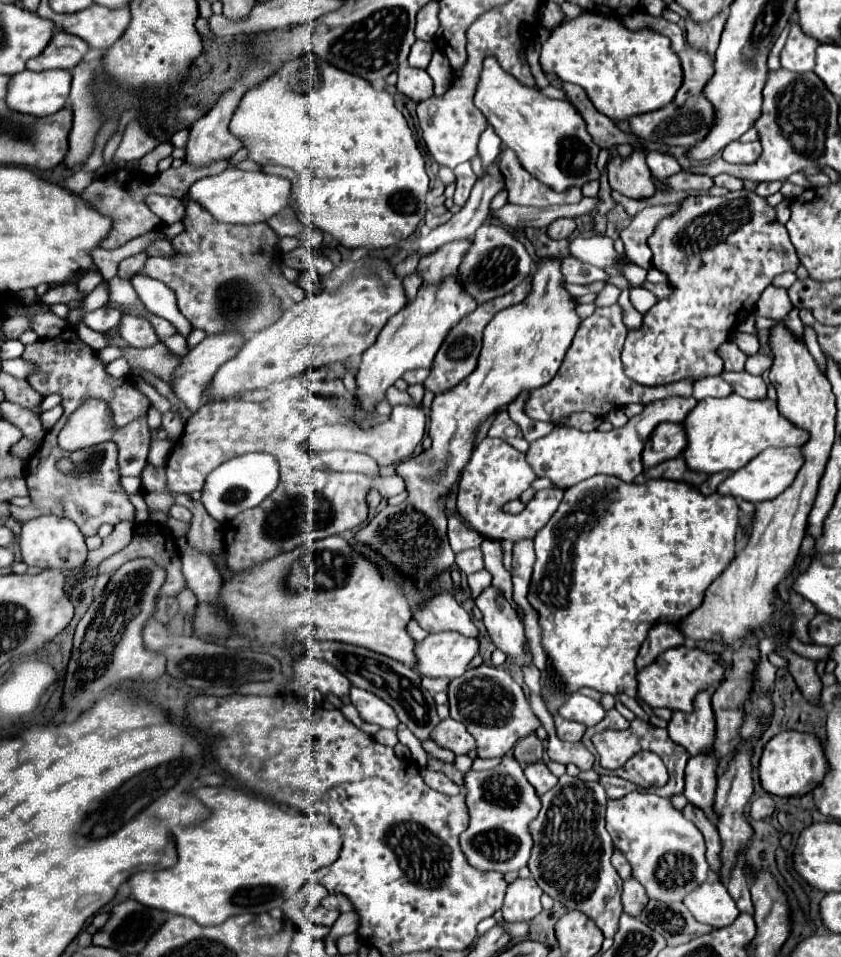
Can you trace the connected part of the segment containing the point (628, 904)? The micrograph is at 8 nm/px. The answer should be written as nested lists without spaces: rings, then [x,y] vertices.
[[[634,877],[624,881],[624,893],[622,893],[622,903],[624,903],[624,913],[628,915],[640,915],[640,911],[644,909],[644,903],[648,901],[646,897],[646,889],[640,885],[640,881],[636,881]]]

